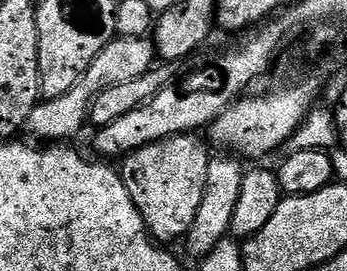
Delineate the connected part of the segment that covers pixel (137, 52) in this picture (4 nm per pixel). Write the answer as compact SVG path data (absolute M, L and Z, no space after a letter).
M113 38L112 43L96 57L94 64L90 64L82 80L78 80L78 84L66 92L66 96L44 98L37 104L34 112L30 112L27 129L33 130L40 138L48 138L44 140L72 140L68 138L74 137L84 125L89 125L92 102L98 94L114 84L126 84L126 80L146 76L146 72L153 69L157 62L158 51L148 38Z

